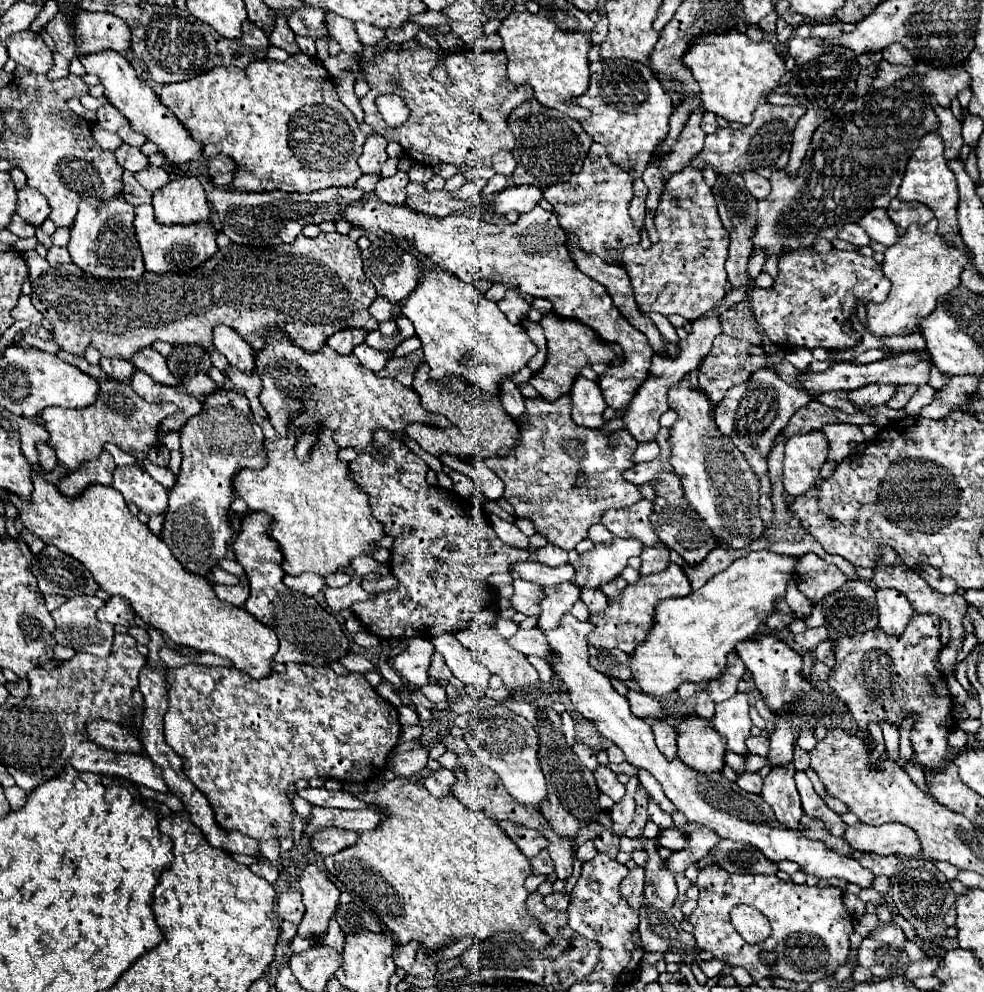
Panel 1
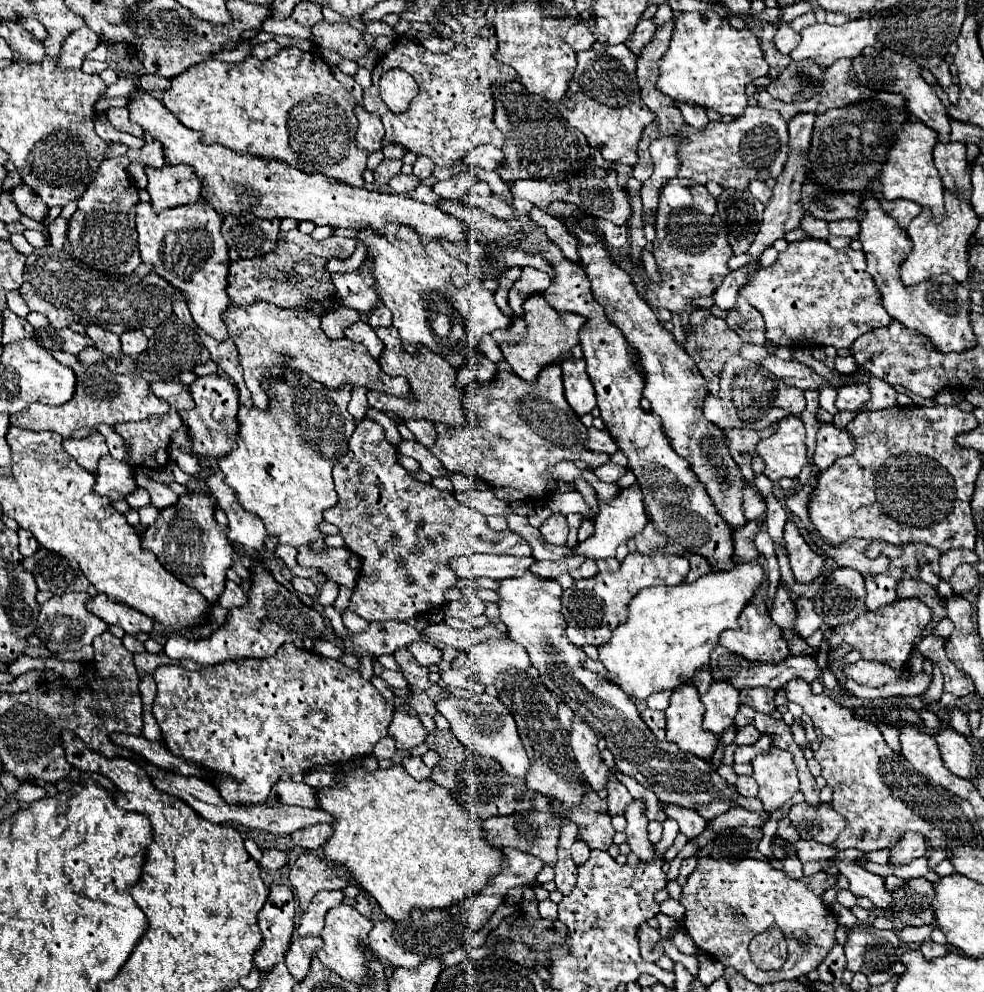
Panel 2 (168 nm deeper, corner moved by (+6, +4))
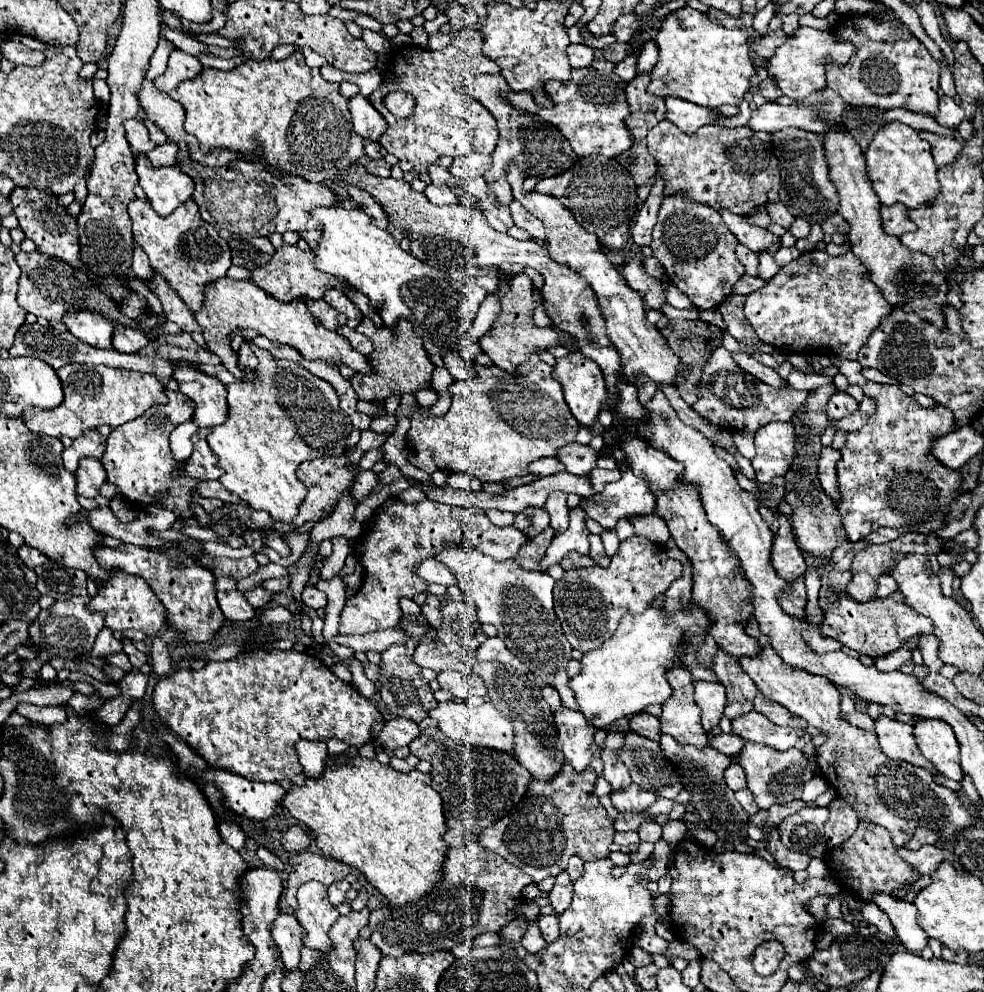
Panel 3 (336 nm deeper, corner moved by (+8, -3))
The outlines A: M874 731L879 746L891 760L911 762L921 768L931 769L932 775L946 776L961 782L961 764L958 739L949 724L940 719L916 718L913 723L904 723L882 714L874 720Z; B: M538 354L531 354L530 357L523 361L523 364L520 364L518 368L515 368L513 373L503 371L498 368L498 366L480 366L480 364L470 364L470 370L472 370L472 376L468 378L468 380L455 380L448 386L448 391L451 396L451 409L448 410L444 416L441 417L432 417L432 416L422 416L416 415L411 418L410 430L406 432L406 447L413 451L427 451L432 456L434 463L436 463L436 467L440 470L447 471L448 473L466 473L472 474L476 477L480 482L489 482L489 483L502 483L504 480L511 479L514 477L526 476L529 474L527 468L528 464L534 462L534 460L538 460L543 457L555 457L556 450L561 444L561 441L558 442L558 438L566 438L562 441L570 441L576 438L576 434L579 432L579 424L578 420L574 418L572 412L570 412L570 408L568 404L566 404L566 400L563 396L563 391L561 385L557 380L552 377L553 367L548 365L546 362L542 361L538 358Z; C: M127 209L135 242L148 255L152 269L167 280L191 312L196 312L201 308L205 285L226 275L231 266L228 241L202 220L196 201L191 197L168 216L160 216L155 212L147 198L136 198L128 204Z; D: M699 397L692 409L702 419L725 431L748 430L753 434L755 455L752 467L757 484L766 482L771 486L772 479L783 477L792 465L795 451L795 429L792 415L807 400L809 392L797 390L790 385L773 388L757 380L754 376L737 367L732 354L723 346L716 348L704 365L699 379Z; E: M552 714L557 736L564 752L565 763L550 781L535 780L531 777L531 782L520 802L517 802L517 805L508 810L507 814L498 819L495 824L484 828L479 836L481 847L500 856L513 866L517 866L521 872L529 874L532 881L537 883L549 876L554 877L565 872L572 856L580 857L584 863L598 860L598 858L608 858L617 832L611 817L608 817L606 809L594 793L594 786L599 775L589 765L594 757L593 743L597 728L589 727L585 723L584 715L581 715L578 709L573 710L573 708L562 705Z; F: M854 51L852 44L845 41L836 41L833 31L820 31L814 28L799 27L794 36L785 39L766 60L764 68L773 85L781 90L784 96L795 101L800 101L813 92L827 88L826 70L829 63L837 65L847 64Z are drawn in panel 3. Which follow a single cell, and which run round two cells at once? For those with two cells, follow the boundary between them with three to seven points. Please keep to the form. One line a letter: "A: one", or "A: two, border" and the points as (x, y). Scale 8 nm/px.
A: two, border (913, 723), (912, 734), (915, 744), (920, 754), (930, 762), (937, 772)
B: one
C: one
D: two, border (790, 421), (771, 421), (762, 425), (753, 435)
E: two, border (565, 761), (578, 772), (589, 767)
F: one

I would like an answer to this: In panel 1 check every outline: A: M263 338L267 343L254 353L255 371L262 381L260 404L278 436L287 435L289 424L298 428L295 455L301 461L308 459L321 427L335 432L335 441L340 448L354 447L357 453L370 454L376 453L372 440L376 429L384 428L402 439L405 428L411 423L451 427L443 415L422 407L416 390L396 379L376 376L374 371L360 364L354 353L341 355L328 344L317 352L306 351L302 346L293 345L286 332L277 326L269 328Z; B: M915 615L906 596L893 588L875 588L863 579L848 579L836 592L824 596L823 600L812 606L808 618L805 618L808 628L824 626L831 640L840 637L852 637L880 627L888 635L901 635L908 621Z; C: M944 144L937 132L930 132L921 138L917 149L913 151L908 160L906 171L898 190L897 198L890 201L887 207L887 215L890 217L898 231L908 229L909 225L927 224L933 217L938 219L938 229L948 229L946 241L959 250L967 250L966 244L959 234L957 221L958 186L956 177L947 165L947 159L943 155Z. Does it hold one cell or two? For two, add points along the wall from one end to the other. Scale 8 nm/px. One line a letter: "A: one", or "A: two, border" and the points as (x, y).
A: one
B: two, border (875, 588), (874, 598), (879, 626)
C: two, border (897, 198), (905, 201), (922, 202), (934, 216)

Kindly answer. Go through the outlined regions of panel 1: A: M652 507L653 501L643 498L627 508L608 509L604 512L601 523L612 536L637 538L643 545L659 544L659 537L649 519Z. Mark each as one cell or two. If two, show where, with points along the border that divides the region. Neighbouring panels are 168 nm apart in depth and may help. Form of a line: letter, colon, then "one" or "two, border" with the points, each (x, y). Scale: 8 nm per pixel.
A: one

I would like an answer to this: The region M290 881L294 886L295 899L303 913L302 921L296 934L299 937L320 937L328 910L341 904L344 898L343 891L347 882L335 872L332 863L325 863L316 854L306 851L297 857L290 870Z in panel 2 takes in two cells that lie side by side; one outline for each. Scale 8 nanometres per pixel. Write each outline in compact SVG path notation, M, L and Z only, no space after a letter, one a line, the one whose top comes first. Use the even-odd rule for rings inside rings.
M306 851L297 857L290 870L295 899L302 912L317 893L344 890L347 882L335 872L332 863L325 863L316 854Z
M342 890L317 893L303 913L296 934L299 937L320 937L328 910L341 904Z

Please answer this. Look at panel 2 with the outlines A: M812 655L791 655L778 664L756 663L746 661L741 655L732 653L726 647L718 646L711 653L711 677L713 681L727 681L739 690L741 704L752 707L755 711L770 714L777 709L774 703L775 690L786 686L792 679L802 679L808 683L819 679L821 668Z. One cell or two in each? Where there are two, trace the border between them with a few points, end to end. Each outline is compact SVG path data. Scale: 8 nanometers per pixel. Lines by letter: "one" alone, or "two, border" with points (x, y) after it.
A: two, border (775, 689), (760, 685), (745, 687), (739, 690)

